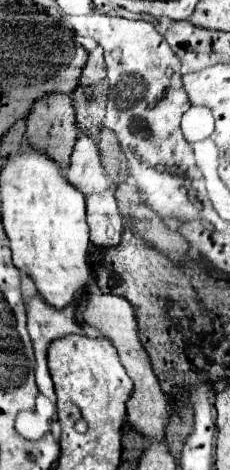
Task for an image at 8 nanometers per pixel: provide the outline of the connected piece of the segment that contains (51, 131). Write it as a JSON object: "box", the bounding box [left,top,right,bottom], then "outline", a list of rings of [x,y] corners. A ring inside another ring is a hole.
{"box":[26,92,78,166],"outline":[[[48,92],[42,98],[38,98],[32,104],[32,110],[30,110],[28,120],[26,120],[26,134],[28,134],[28,142],[32,146],[44,150],[60,166],[66,166],[68,160],[70,160],[72,148],[76,144],[76,138],[78,138],[72,96],[70,94],[60,94],[60,92]]]}

